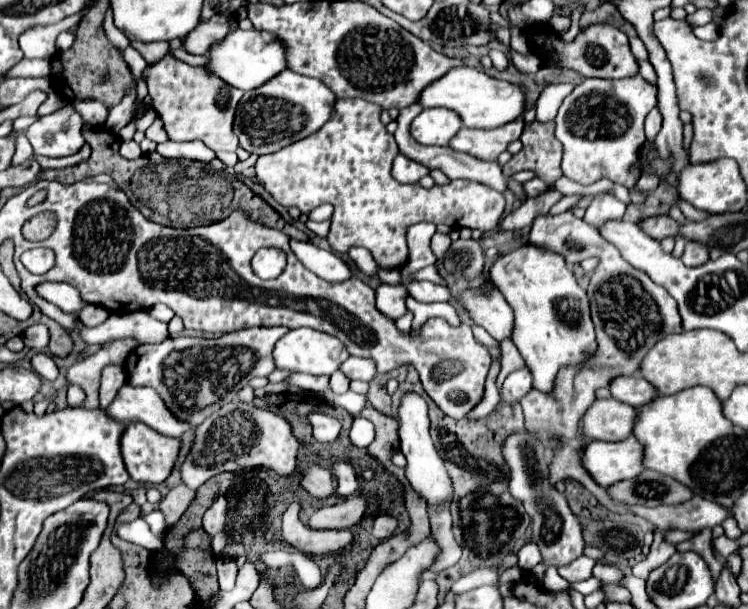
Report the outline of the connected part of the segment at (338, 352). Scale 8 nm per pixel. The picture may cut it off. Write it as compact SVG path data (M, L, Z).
M306 327L292 329L274 347L274 361L278 369L294 369L294 371L312 373L312 375L332 375L340 367L340 363L344 363L344 359L348 357L350 353L344 347L344 343L340 343L340 339Z

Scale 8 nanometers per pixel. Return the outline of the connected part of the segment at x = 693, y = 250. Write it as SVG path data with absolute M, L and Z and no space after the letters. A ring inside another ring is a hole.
M686 241L684 253L682 253L682 261L688 267L698 267L702 263L708 261L708 247L704 247L704 243L700 241Z

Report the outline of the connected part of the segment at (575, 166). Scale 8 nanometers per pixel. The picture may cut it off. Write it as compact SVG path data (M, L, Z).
M632 75L628 79L584 79L578 83L564 99L554 119L554 135L564 147L562 173L580 185L592 185L606 177L628 187L632 203L646 201L646 197L632 187L640 175L636 163L646 141L644 119L656 103L656 87L642 75Z

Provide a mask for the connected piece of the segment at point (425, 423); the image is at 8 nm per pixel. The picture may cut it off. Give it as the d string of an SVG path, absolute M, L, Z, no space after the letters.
M406 393L402 397L402 403L398 407L398 421L400 421L400 451L406 455L408 459L408 465L406 465L406 479L410 481L412 489L426 501L426 509L436 509L436 511L442 511L444 509L444 501L448 497L454 495L454 487L452 487L452 479L444 467L444 461L440 459L432 439L430 439L430 433L428 433L428 427L430 427L430 421L428 421L428 407L426 407L426 401L416 395L416 393Z

